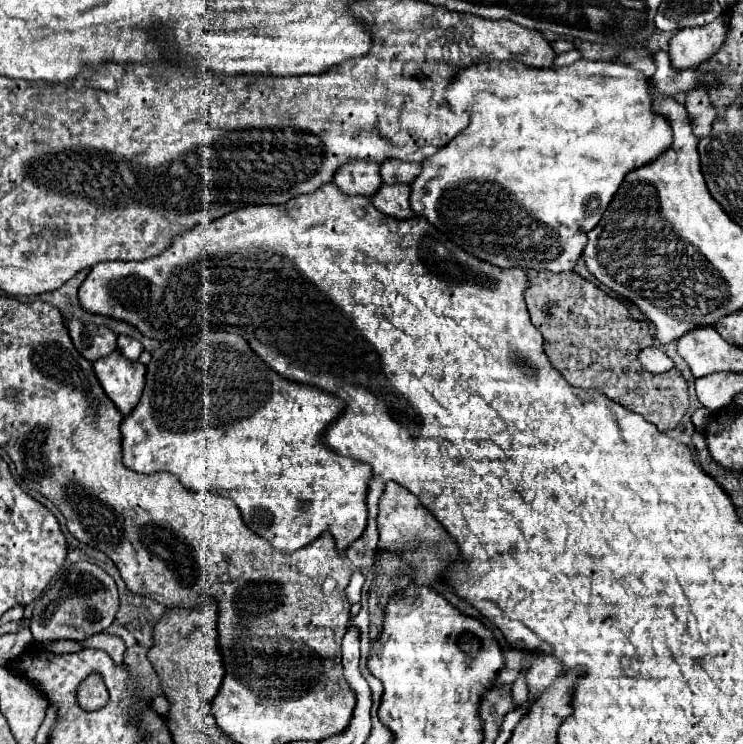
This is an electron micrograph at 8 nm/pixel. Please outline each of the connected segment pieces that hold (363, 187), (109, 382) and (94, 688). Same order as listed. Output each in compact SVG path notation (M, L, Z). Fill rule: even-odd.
M352 161L338 169L334 183L348 195L366 195L374 197L382 187L380 165L366 161Z
M114 351L106 359L94 363L94 373L122 415L130 415L140 403L146 385L146 367L140 361L128 361Z
M90 673L78 685L78 705L86 711L102 709L108 703L108 689L100 673Z

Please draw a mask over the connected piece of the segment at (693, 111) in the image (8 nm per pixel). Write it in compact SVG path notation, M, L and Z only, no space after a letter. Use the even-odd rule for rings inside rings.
M690 91L690 95L686 95L686 109L690 115L690 125L692 131L698 139L710 135L712 131L712 123L718 117L716 107L710 103L708 93L706 91Z

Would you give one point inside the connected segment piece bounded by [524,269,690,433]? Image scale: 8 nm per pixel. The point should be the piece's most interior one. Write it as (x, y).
(590, 338)

